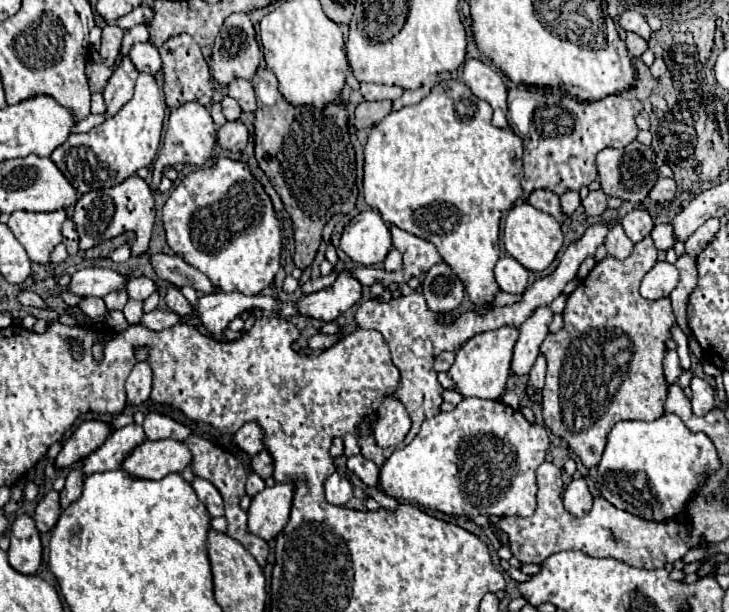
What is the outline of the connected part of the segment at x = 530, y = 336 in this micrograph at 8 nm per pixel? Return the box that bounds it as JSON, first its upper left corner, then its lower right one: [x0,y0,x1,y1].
[512,306,554,376]

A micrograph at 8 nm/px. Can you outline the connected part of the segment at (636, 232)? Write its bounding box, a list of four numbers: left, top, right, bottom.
[622,208,654,242]

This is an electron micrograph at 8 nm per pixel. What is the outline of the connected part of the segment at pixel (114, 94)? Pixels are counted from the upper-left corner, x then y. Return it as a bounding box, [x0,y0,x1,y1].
[102,56,138,116]

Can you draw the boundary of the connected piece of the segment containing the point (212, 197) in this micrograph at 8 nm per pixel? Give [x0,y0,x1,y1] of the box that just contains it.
[162,158,280,296]

